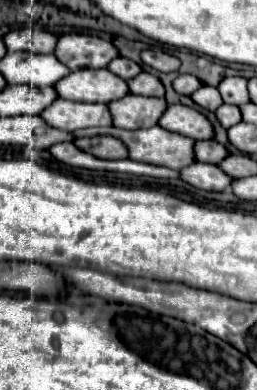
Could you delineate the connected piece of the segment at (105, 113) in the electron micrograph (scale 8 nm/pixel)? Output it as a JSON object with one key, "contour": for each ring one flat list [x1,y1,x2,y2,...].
{"contour":[[56,99,48,105,40,117,56,129,62,131,76,131,84,127,98,127,98,125,112,125,112,117,108,105,104,103,78,103,68,99]]}

